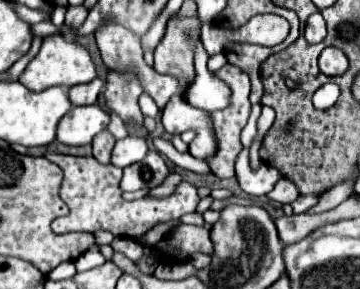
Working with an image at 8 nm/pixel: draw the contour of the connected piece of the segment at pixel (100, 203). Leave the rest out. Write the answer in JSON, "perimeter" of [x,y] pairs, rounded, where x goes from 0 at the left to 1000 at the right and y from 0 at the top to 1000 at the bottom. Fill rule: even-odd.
{"perimeter":[[[128,529],[128,550],[156,564],[178,592],[178,619],[167,640],[167,682],[194,723],[189,744],[150,758],[144,792],[156,806],[194,806],[194,799],[261,806],[272,792],[294,792],[317,813],[389,820],[439,772],[494,758],[511,737],[539,737],[556,696],[544,647],[517,626],[506,626],[494,654],[483,661],[483,675],[461,689],[400,682],[383,696],[344,696],[339,661],[333,661],[339,585],[317,571],[278,571],[261,543],[200,543],[200,536],[167,536],[167,529]]]}

